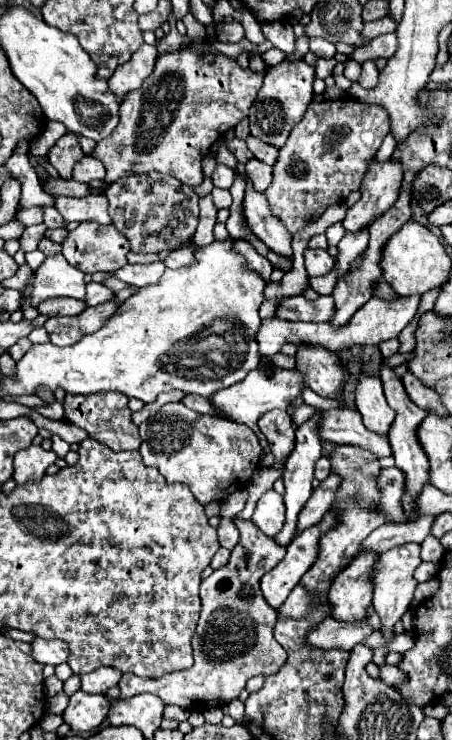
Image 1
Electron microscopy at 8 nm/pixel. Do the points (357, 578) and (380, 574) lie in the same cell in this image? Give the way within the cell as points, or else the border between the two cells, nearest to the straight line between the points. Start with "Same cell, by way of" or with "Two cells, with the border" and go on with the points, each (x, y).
Two cells, with the border (372, 605), (373, 586), (372, 581), (369, 579), (369, 570), (370, 568), (372, 568), (373, 559), (376, 558), (377, 555)

